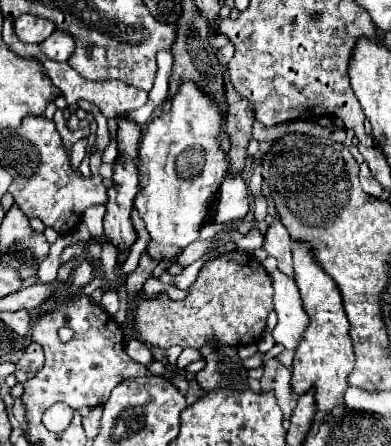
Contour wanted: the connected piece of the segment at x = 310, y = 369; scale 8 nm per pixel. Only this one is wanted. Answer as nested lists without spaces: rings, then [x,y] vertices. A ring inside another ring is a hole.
[[[299,242],[293,244],[293,268],[295,268],[295,282],[299,286],[303,308],[309,314],[309,326],[303,332],[303,338],[295,350],[291,388],[293,394],[307,394],[309,390],[313,390],[315,408],[319,412],[331,412],[333,408],[345,404],[343,394],[349,388],[347,376],[355,364],[353,344],[349,338],[349,322],[343,310],[337,284],[313,260],[311,248],[307,244],[305,246]]]

